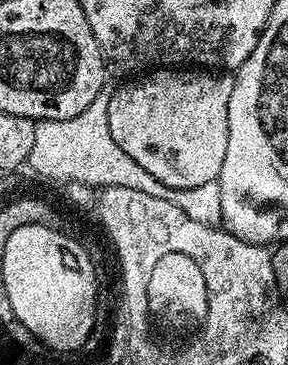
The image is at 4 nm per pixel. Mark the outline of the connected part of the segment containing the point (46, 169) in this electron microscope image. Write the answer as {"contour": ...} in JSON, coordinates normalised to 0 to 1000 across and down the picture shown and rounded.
{"contour":[[[354,244],[344,266],[274,310],[274,321],[233,321],[233,332],[139,329],[122,353],[122,386],[108,395],[97,455],[115,458],[128,479],[156,490],[205,490],[215,504],[247,496],[292,501],[326,518],[368,512],[438,512],[483,518],[483,529],[524,529],[524,540],[566,540],[566,551],[594,551],[663,605],[691,605],[736,622],[771,619],[774,551],[760,532],[753,496],[719,496],[719,507],[677,507],[677,518],[594,518],[566,507],[566,496],[538,496],[497,452],[476,449],[458,430],[441,430],[413,397],[385,375],[385,353],[372,342],[372,299],[382,252]]]}

